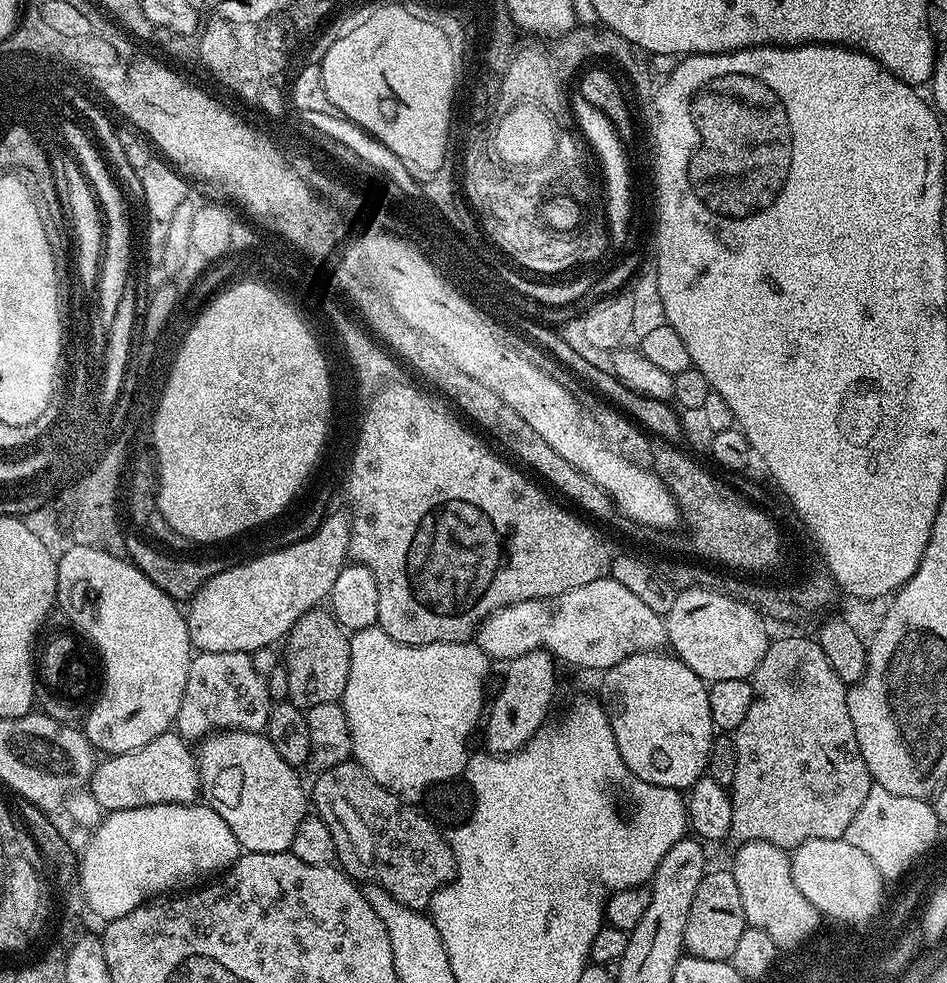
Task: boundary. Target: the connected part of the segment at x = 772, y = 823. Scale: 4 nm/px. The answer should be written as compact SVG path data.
M784 636L781 640L773 639L768 645L766 654L762 658L762 662L757 666L755 672L751 677L752 689L754 690L754 698L750 702L750 710L746 713L746 718L742 718L742 726L738 726L734 733L734 741L736 744L737 752L737 769L734 773L734 780L730 787L730 795L732 798L732 830L730 833L731 839L736 839L736 842L747 842L749 840L761 840L762 842L770 842L774 846L785 850L791 850L797 848L802 842L807 840L813 840L814 838L832 838L837 834L846 834L846 826L850 826L851 819L854 818L854 814L858 814L858 806L862 806L862 802L866 800L866 794L871 790L874 783L874 777L869 774L866 762L862 758L860 753L860 747L856 741L856 735L854 734L854 722L850 722L850 710L848 709L848 688L844 681L838 678L838 674L834 674L834 666L830 666L830 662L826 658L826 654L822 654L819 643L815 639L807 640L804 636Z

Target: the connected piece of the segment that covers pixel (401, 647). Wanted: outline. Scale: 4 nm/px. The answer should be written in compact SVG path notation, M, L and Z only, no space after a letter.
M378 626L364 628L360 632L351 633L348 645L350 646L350 674L346 682L342 705L346 718L349 720L352 756L356 763L361 764L367 770L370 778L374 778L374 782L386 786L386 790L390 790L395 796L400 796L403 800L409 802L419 801L434 784L441 784L443 780L455 780L463 777L464 767L468 764L470 755L468 735L471 734L475 726L477 729L482 713L486 708L484 683L488 680L489 656L475 642L461 642L458 644L399 644L394 642L394 638L390 638Z

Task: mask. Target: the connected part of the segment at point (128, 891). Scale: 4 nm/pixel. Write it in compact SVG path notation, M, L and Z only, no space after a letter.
M204 802L155 804L134 810L110 812L89 836L92 837L84 852L82 848L78 860L78 888L81 888L79 891L91 915L93 912L94 915L101 916L101 921L104 922L122 918L122 914L130 914L130 910L149 903L153 898L191 889L231 868L242 854L238 838L234 838L234 830L230 830L230 826L222 822L219 814Z

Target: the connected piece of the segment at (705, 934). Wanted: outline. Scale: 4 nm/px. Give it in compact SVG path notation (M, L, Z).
M727 867L717 872L705 871L702 882L698 882L698 891L694 893L694 902L690 902L690 914L686 918L684 948L687 955L731 961L745 927L742 894L738 894L738 882L734 882L732 871Z

